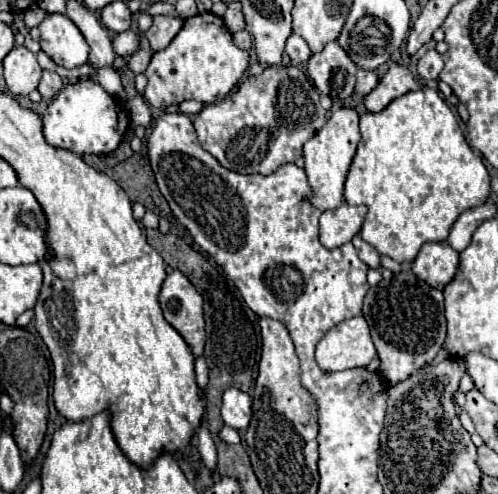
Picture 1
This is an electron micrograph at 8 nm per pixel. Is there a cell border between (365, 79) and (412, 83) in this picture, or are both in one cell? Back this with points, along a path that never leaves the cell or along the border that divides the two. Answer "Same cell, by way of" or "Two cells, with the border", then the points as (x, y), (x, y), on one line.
Two cells, with the border (362, 99), (363, 97), (366, 97), (368, 94), (370, 94), (370, 92), (378, 85), (379, 79)

